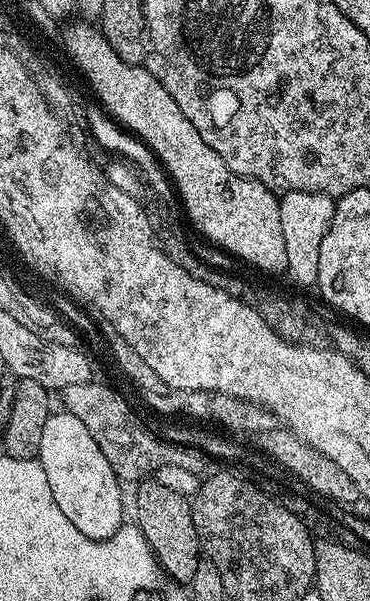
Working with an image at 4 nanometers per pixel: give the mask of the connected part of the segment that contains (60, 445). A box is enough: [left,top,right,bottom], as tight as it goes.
[37,409,124,539]

